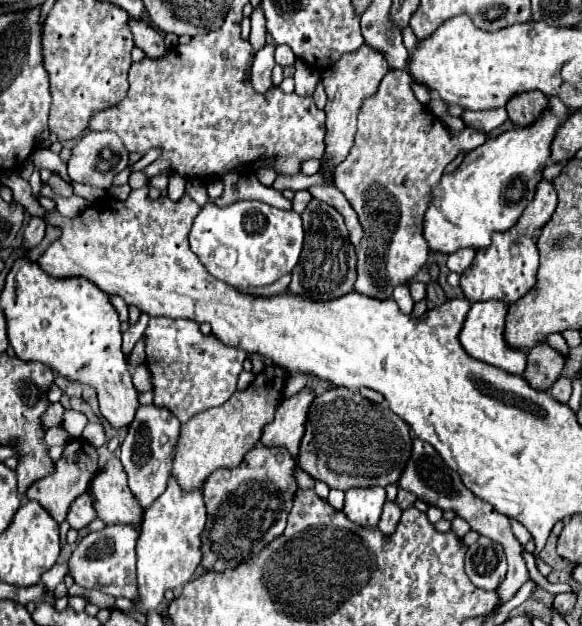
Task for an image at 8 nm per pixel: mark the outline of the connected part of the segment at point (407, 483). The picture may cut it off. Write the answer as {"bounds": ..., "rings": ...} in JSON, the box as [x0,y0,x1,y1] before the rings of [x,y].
{"bounds":[399,439,529,601],"rings":[[[415,439],[413,441],[413,453],[411,453],[411,459],[399,479],[399,487],[413,493],[417,499],[425,501],[427,505],[437,505],[441,507],[443,511],[451,509],[457,513],[457,517],[465,519],[471,527],[471,531],[477,531],[479,535],[485,535],[497,543],[503,545],[503,551],[505,551],[505,557],[507,557],[507,563],[509,563],[509,569],[507,569],[507,577],[503,579],[503,583],[499,585],[499,595],[501,595],[501,601],[509,601],[517,591],[519,587],[529,579],[529,573],[527,573],[527,567],[525,567],[525,559],[521,555],[523,547],[521,543],[515,539],[513,531],[511,531],[511,521],[509,517],[501,515],[491,503],[485,503],[483,499],[475,497],[459,479],[459,475],[445,465],[445,461],[437,455],[437,451],[421,441],[421,439]]]}

